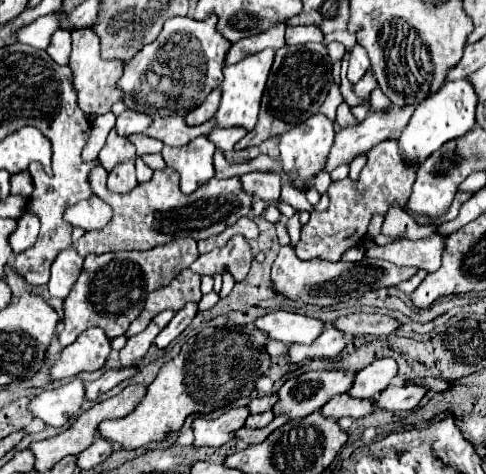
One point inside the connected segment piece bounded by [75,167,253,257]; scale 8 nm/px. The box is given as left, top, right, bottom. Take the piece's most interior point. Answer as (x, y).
(153, 213)

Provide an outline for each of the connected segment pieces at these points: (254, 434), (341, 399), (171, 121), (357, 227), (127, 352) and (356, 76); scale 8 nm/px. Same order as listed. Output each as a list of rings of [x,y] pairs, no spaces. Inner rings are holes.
[[[275,417],[275,421],[271,421],[267,427],[263,427],[263,429],[247,429],[247,427],[241,427],[239,431],[235,431],[233,435],[237,437],[237,439],[241,439],[241,441],[245,441],[247,445],[259,445],[259,443],[263,443],[265,441],[265,437],[269,435],[269,433],[273,433],[277,427],[281,427],[283,423],[287,423],[287,417]]]
[[[337,395],[331,401],[327,401],[319,411],[327,417],[327,419],[341,419],[341,417],[363,417],[367,413],[371,413],[375,409],[373,399],[353,399],[349,395]]]
[[[169,115],[169,117],[155,117],[151,127],[145,131],[145,135],[163,141],[165,145],[173,145],[173,147],[181,147],[187,145],[189,141],[193,141],[199,135],[207,135],[217,127],[215,119],[203,123],[203,125],[187,125],[185,119],[181,115]]]
[[[387,139],[375,145],[367,153],[367,165],[359,173],[359,179],[343,179],[333,181],[327,195],[329,195],[329,209],[325,213],[311,213],[307,225],[303,225],[301,241],[295,247],[299,259],[313,259],[323,257],[331,261],[343,259],[345,251],[357,247],[371,223],[373,215],[387,215],[393,205],[405,207],[407,199],[411,197],[411,185],[415,181],[417,165],[407,163],[399,151],[399,139]]]
[[[163,311],[157,317],[153,317],[153,321],[147,325],[145,331],[129,337],[127,345],[121,349],[121,365],[125,365],[125,367],[137,365],[145,357],[145,353],[149,351],[149,347],[153,345],[153,341],[159,335],[159,331],[173,319],[174,315],[175,312],[173,311]]]
[[[357,43],[357,45],[353,47],[353,51],[351,51],[351,57],[349,57],[347,79],[349,79],[351,83],[357,83],[357,81],[365,75],[367,67],[369,67],[369,55],[367,55],[367,51],[363,51],[363,47]]]

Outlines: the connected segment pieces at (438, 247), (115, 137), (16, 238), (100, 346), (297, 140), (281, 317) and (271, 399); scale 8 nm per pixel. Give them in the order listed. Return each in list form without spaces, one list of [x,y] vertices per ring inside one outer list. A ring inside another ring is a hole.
[[[431,235],[427,239],[419,241],[409,241],[401,239],[383,247],[369,249],[365,257],[375,257],[375,259],[387,259],[395,265],[413,265],[419,269],[427,269],[429,273],[437,271],[441,267],[441,255],[445,253],[445,237],[443,235]]]
[[[113,129],[109,133],[103,149],[99,151],[99,161],[107,171],[111,171],[111,167],[115,167],[115,163],[121,163],[127,159],[135,159],[135,145],[129,141],[129,137],[121,137],[117,133],[117,129]]]
[[[23,213],[17,219],[17,229],[9,237],[13,253],[17,255],[17,253],[33,247],[33,243],[37,241],[37,235],[39,235],[39,219],[35,215]]]
[[[101,327],[87,329],[75,343],[63,349],[61,359],[51,367],[53,379],[73,377],[81,371],[101,369],[111,353],[111,339]]]
[[[317,113],[313,117],[309,117],[307,121],[303,121],[301,125],[293,127],[291,131],[281,135],[281,163],[285,167],[285,181],[293,181],[299,189],[305,189],[311,179],[315,177],[315,173],[319,173],[323,169],[323,163],[329,155],[329,149],[333,145],[335,139],[335,121],[331,121],[327,115]]]
[[[273,311],[267,313],[265,317],[259,317],[255,321],[255,325],[259,329],[263,329],[265,333],[269,333],[271,339],[283,341],[283,343],[313,343],[319,333],[323,331],[325,323],[321,319],[315,317],[307,317],[301,313],[293,313],[293,311]]]
[[[269,395],[269,397],[255,397],[255,399],[251,399],[251,403],[249,403],[249,413],[255,415],[255,413],[269,411],[275,403],[277,403],[277,395]]]

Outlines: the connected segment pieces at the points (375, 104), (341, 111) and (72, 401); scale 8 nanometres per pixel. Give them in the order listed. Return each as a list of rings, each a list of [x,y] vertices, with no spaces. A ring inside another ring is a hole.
[[[371,91],[371,109],[381,111],[387,107],[391,107],[391,101],[387,99],[387,95],[383,91]]]
[[[341,103],[337,107],[337,123],[339,123],[339,127],[341,128],[355,127],[357,125],[357,119],[351,113],[351,107],[347,103]]]
[[[73,379],[61,387],[45,389],[41,395],[31,399],[29,411],[33,417],[43,419],[51,427],[65,425],[83,405],[85,401],[85,383],[81,379]]]

